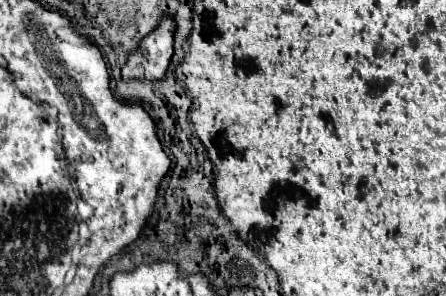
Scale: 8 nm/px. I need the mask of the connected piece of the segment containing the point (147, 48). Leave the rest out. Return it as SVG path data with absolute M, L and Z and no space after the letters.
M164 18L160 26L140 42L140 48L132 52L126 66L122 68L122 78L150 80L150 82L162 80L174 54L172 34L174 34L174 22L172 18Z

